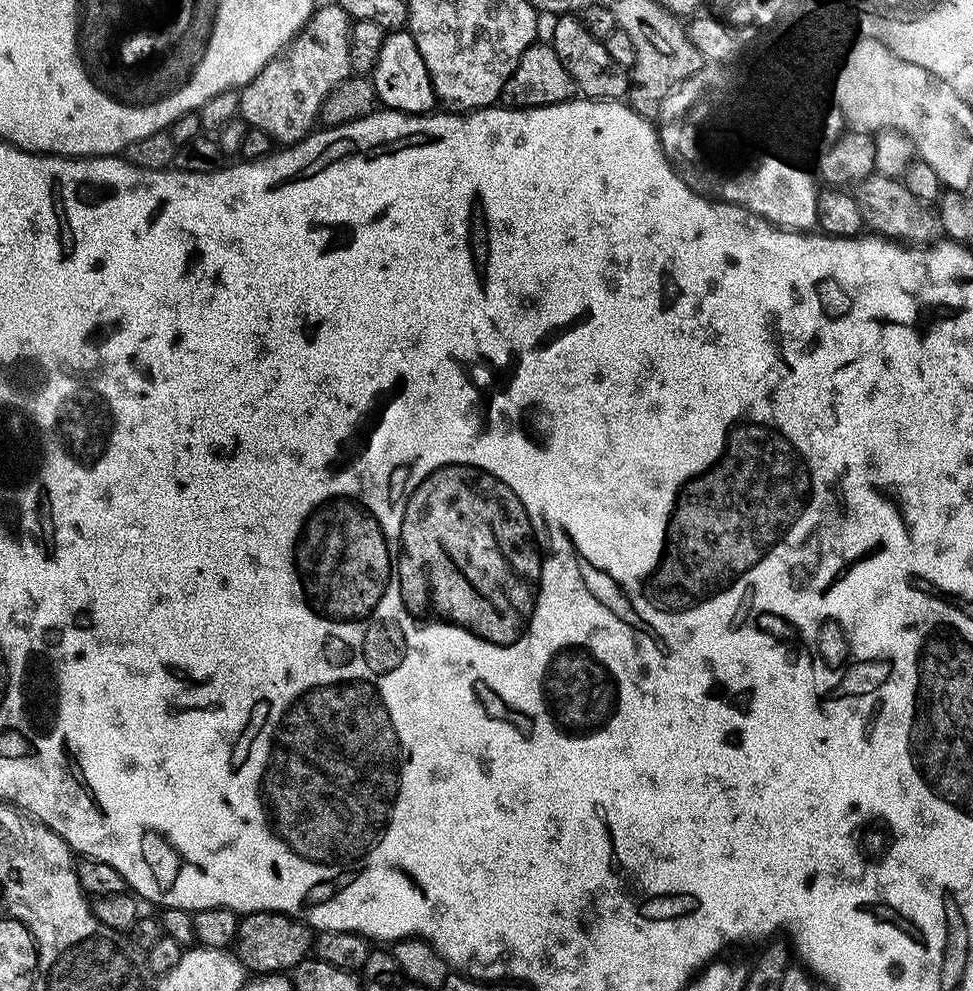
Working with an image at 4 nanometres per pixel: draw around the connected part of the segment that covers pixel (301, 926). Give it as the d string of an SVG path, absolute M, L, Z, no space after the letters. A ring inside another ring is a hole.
M249 912L241 919L236 931L234 952L249 973L284 974L309 959L313 948L313 929L309 928L303 920L285 916L283 912Z

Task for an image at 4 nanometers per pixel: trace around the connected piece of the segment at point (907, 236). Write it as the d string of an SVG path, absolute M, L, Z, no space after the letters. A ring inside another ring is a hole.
M864 178L855 185L854 195L858 206L864 212L864 223L875 235L885 237L909 246L932 246L941 239L940 218L927 203L907 189L906 185L896 178Z

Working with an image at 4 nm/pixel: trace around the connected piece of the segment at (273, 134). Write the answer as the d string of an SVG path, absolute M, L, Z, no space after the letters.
M321 3L313 11L307 24L297 32L288 47L281 50L269 64L259 72L249 84L239 89L240 104L238 116L245 121L249 129L269 136L277 145L291 146L297 144L317 127L320 107L336 87L347 80L352 67L348 50L348 30L350 17L342 10L339 3Z

